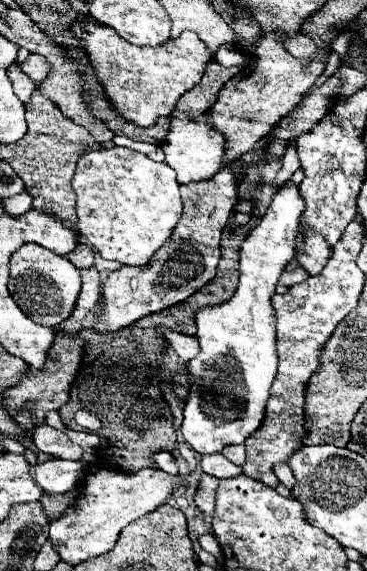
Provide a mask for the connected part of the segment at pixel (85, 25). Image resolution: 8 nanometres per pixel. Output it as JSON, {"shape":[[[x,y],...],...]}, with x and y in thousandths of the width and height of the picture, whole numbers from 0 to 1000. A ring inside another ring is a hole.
{"shape":[[[215,33],[183,51],[221,72],[221,79],[232,79],[232,93],[297,180],[335,208],[379,222],[411,222],[433,201],[466,201],[482,173],[542,145],[559,110],[575,107],[559,75],[526,54],[504,54],[482,68],[460,68],[450,79],[379,82],[324,65],[313,51],[259,37]]]}

